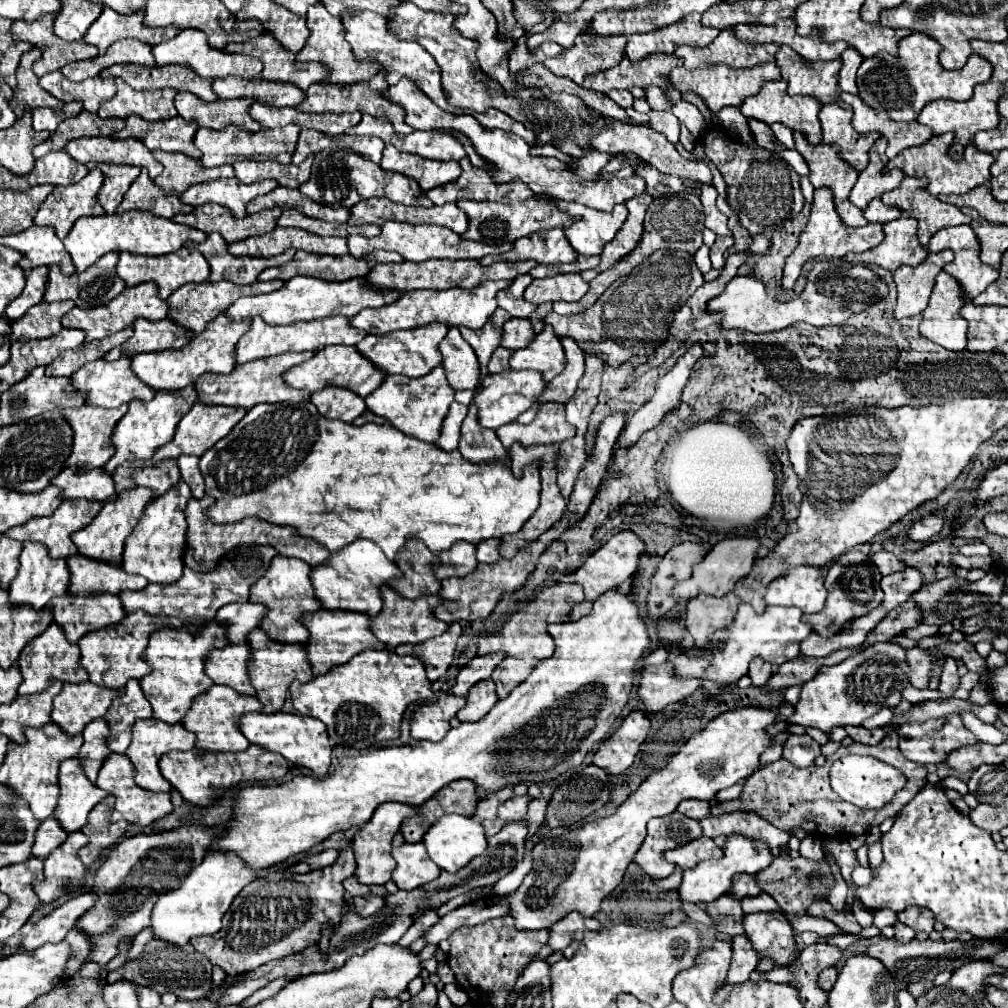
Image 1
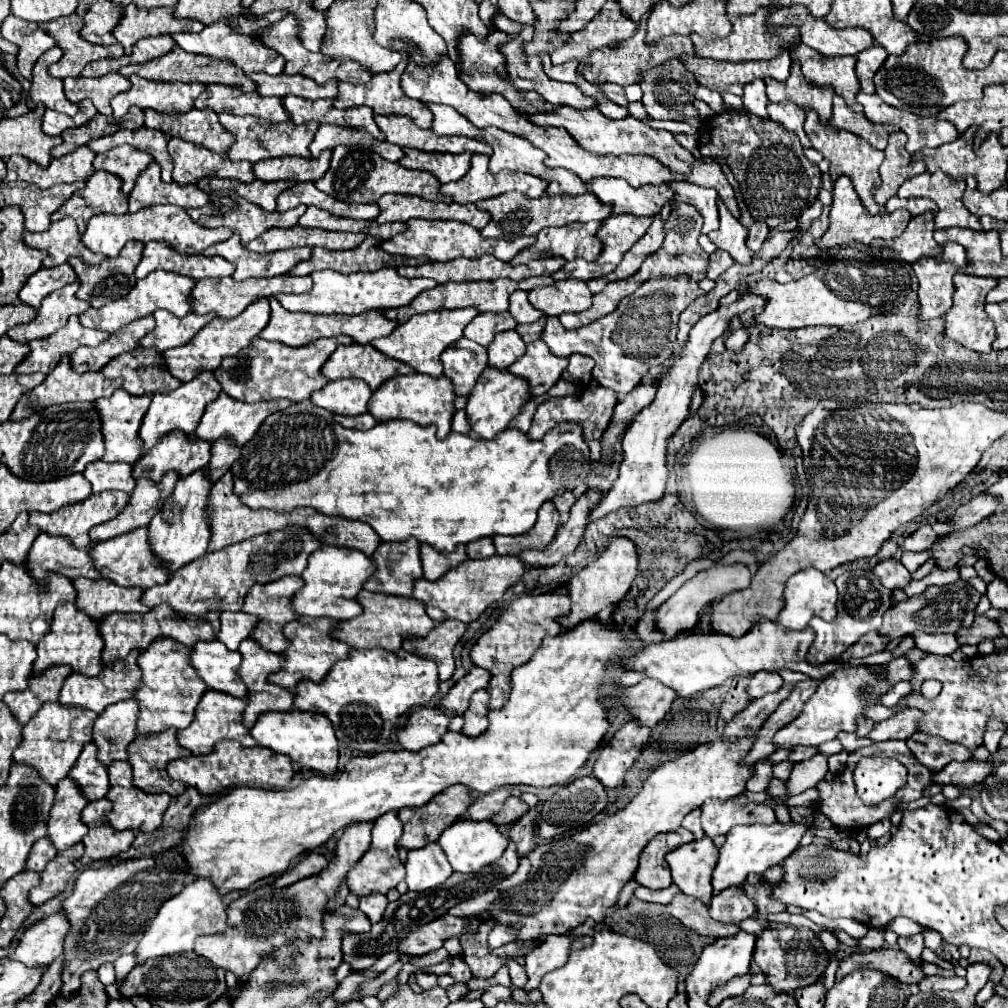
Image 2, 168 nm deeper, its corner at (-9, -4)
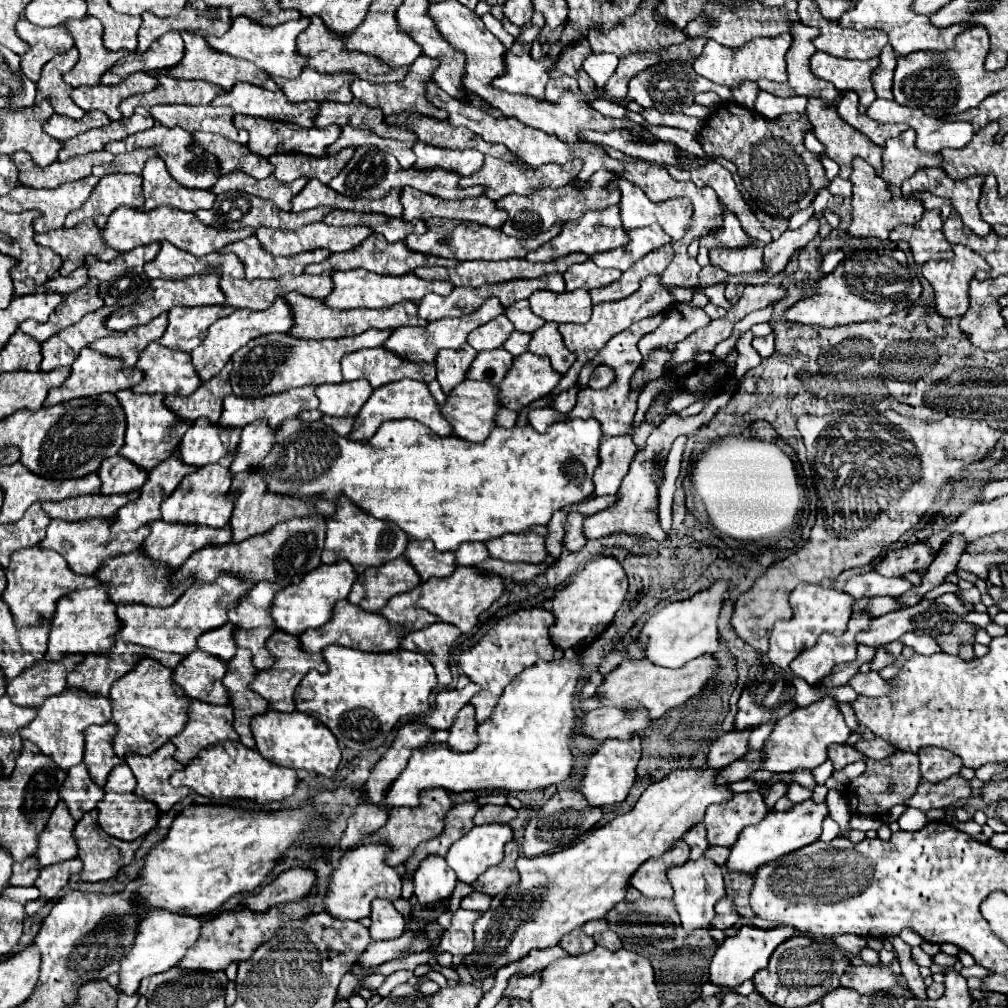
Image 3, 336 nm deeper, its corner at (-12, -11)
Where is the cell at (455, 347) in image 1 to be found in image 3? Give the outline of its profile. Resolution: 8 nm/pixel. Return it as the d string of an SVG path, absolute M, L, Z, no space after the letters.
M464 344L458 350L440 350L436 356L438 382L444 394L450 394L460 382L466 380L466 374L476 358L476 350L470 344Z

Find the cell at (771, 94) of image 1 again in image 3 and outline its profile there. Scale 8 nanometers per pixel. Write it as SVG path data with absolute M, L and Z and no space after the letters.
M796 22L796 28L792 28L792 46L786 54L786 64L788 64L788 82L778 84L778 82L766 82L758 80L756 84L770 92L772 96L780 98L790 98L790 96L806 96L806 98L820 98L826 104L832 104L838 96L840 90L832 88L832 84L812 76L808 68L808 60L812 52L816 52L812 38L816 36L816 28L804 26Z

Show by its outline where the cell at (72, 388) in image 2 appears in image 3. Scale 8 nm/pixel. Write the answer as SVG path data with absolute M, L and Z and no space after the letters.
M84 348L80 350L78 358L74 360L72 368L70 368L70 376L66 378L66 382L58 388L52 388L44 400L42 406L50 408L50 406L56 406L56 404L62 404L62 402L68 402L72 398L94 398L98 394L104 394L104 392L110 392L110 394L116 394L118 390L124 390L124 388L134 388L138 382L142 380L140 372L136 372L134 368L126 368L122 370L122 364L118 360L112 360L112 358L106 358L106 356L100 356L98 352L92 352L90 348Z

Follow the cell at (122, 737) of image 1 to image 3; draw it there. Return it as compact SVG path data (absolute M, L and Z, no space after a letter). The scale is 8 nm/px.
M108 722L102 726L86 728L86 748L84 748L84 764L88 766L88 772L92 780L100 786L106 784L106 776L110 770L118 764L124 764L124 758L118 758L112 742L118 734L116 724Z

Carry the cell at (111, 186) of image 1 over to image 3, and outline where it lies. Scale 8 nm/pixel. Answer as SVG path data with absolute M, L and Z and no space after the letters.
M140 148L140 150L134 150L134 152L124 152L124 154L118 154L110 164L102 164L102 166L96 166L92 170L94 176L102 178L106 174L114 174L114 172L124 172L124 174L142 174L142 168L146 164L146 160L154 158L156 152L152 148Z

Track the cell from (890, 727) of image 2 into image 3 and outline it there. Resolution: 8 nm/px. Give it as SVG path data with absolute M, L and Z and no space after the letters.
M874 738L874 740L860 740L858 744L854 744L856 750L860 750L864 756L868 758L874 758L874 760L880 760L880 758L888 758L892 752L894 752L894 746L884 740L884 738Z

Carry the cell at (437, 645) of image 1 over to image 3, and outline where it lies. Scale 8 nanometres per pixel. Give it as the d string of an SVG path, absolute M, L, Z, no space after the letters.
M436 622L432 626L406 634L404 640L400 642L400 648L418 650L424 656L428 656L428 660L436 668L438 682L442 686L450 686L452 674L450 674L450 666L448 666L448 656L450 656L450 648L458 636L460 636L460 630L456 626Z

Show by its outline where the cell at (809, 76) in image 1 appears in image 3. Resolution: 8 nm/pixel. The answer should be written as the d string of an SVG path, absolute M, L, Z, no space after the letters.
M816 52L810 58L810 70L814 76L832 82L840 92L856 92L860 96L860 112L864 114L874 102L876 94L872 92L870 74L876 68L878 58L872 60L844 60L828 56L826 52Z

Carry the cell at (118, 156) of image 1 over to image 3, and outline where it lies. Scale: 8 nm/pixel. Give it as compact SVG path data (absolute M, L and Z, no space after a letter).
M156 124L154 128L132 134L128 138L120 140L120 142L108 142L104 146L104 150L112 152L112 154L120 154L120 152L132 152L132 150L138 150L138 148L156 148L158 156L166 162L166 168L176 182L184 184L186 188L210 188L218 180L216 160L212 160L212 156L208 156L206 152L200 152L200 148L196 148L196 152L188 152L188 140L192 140L192 134L188 134L180 128L170 130L170 128L164 128L164 126Z

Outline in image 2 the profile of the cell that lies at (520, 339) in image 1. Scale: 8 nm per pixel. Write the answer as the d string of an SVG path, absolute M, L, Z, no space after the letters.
M517 331L497 333L497 337L487 345L487 359L489 367L495 369L509 369L513 361L517 361L525 353L525 343Z

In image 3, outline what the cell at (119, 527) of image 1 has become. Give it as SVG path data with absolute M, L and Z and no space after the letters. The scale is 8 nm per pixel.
M172 456L164 460L162 464L158 464L150 472L146 484L142 486L140 498L120 508L110 528L130 532L130 530L138 530L140 526L144 526L144 522L150 524L154 520L160 520L162 500L168 498L176 490L176 486L182 482L182 478L190 472L194 472L194 468L182 464L178 456Z

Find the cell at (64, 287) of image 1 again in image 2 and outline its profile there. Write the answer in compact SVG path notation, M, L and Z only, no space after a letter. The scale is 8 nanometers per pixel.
M129 241L129 245L125 245L117 257L113 257L113 261L103 259L97 265L89 265L89 263L81 261L81 257L71 257L69 263L71 263L71 267L75 269L75 273L81 281L77 297L89 301L91 307L97 307L97 309L111 303L111 301L115 301L115 299L119 299L119 297L125 297L125 293L129 293L129 289L133 289L133 285L137 283L133 273L135 273L137 263L141 261L143 247L145 245L141 245L141 241Z

